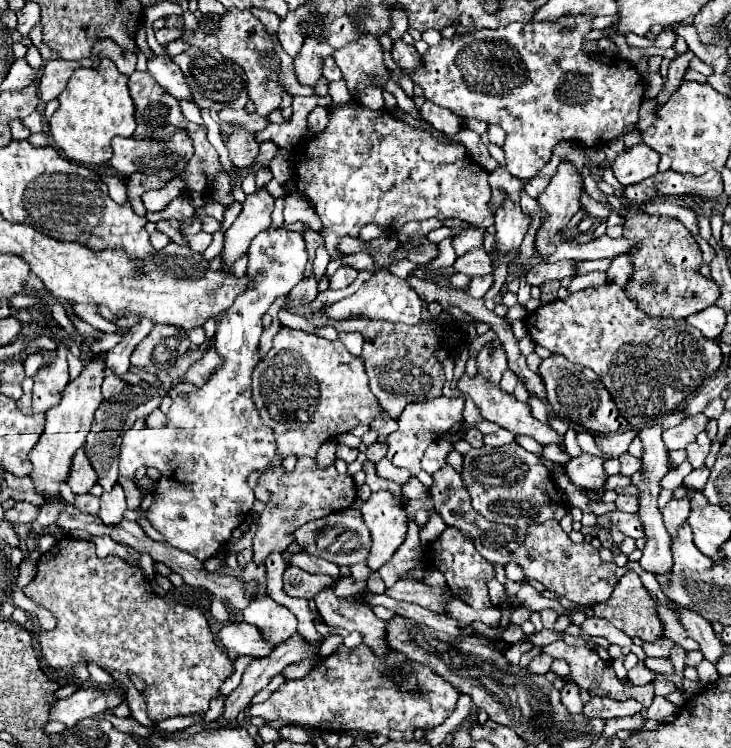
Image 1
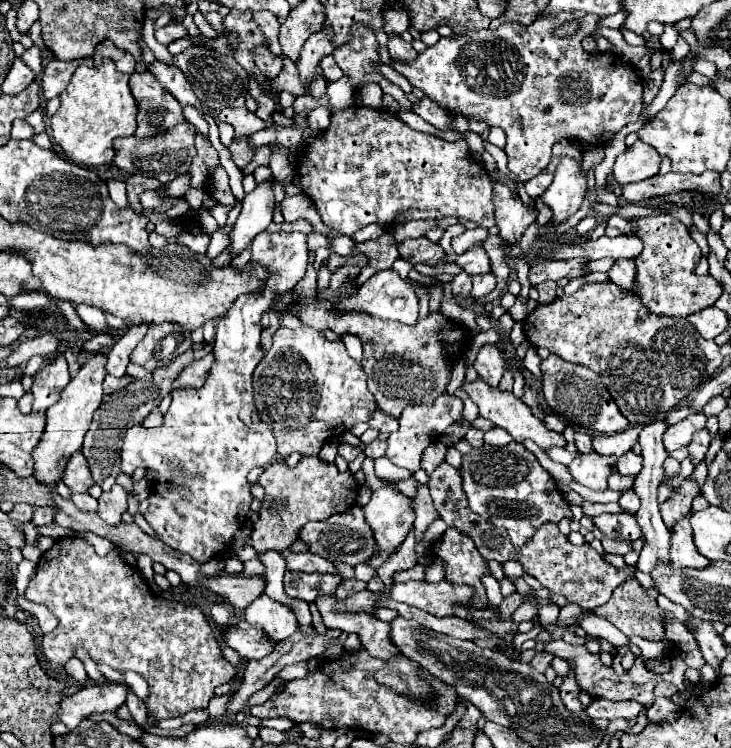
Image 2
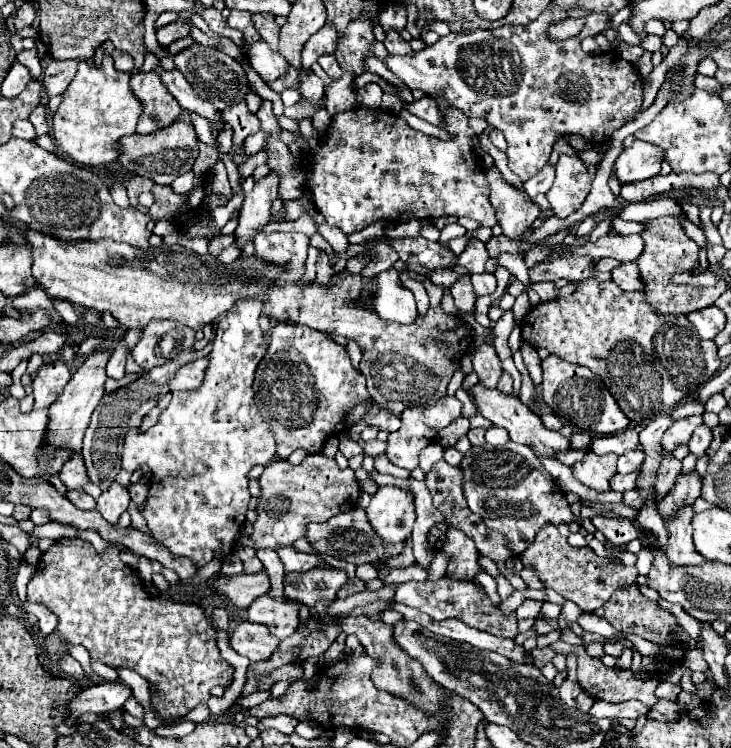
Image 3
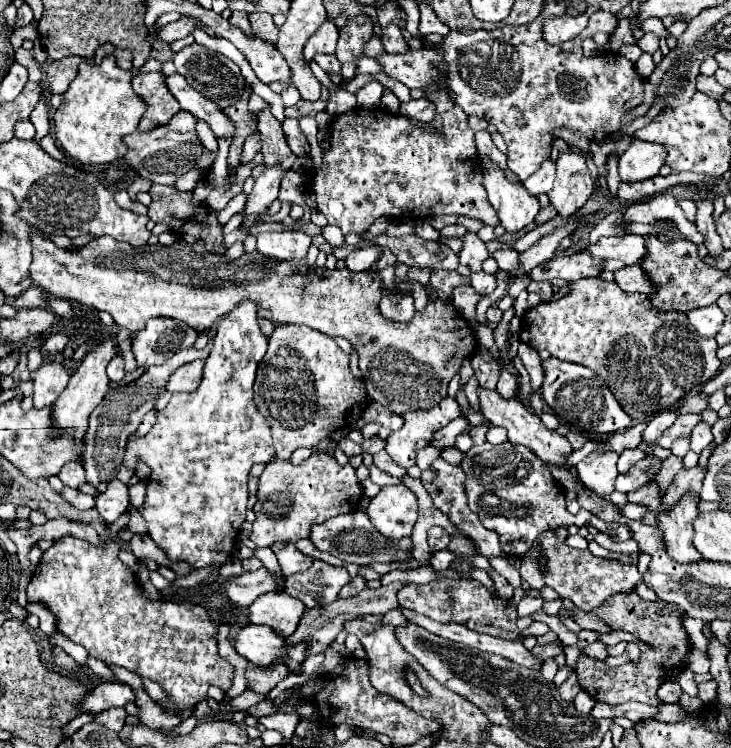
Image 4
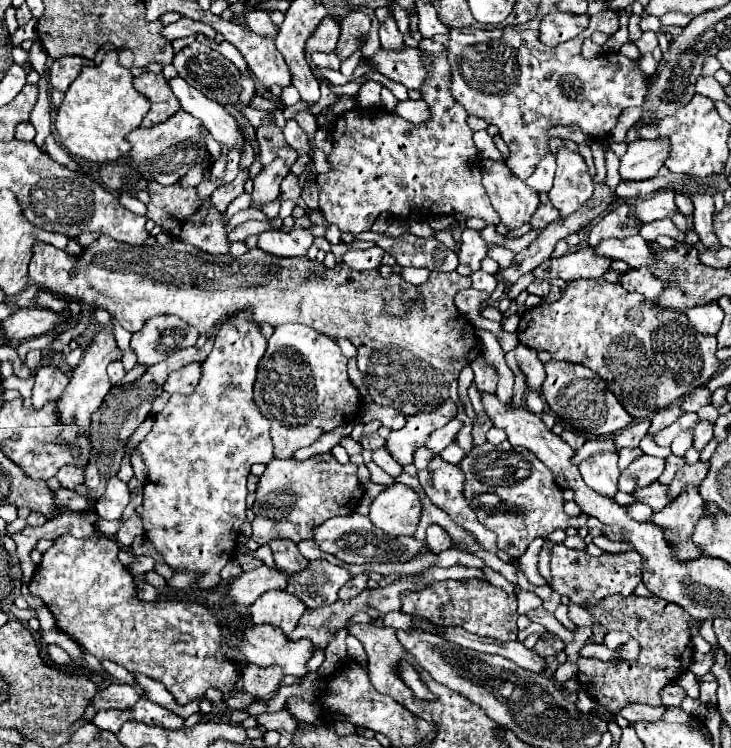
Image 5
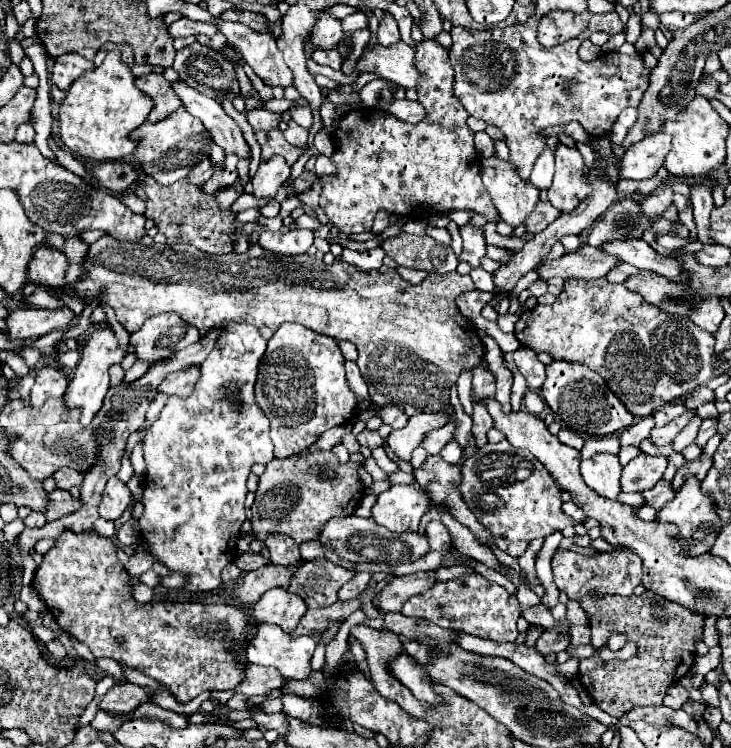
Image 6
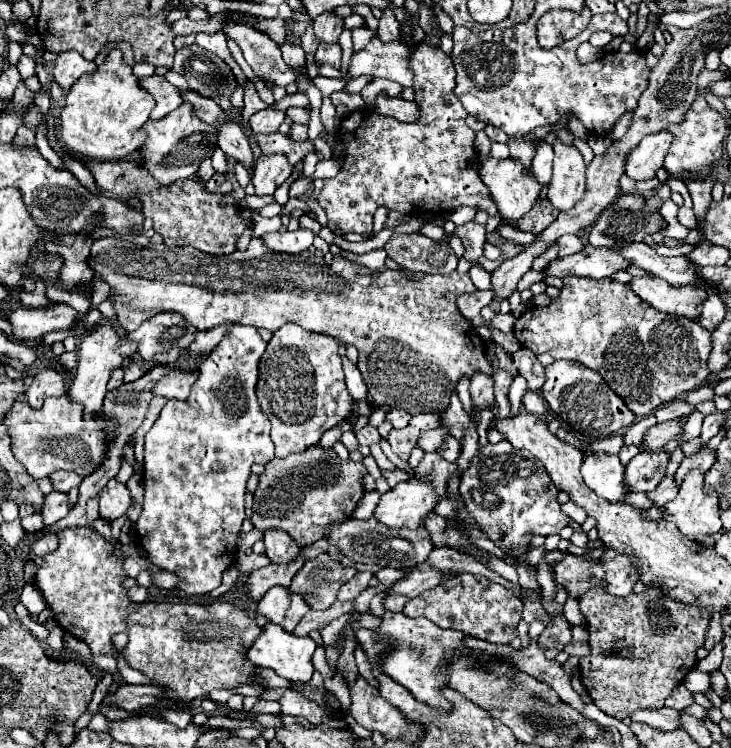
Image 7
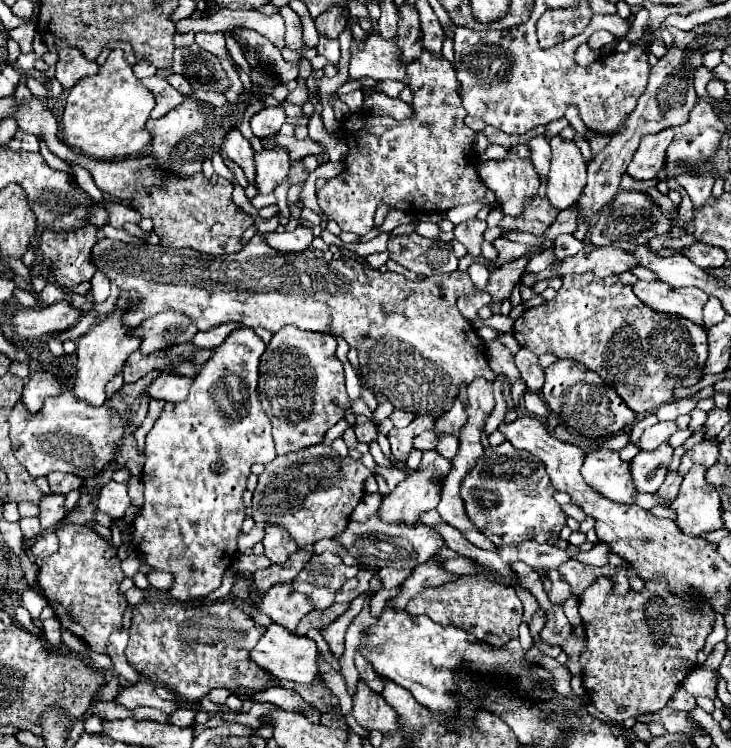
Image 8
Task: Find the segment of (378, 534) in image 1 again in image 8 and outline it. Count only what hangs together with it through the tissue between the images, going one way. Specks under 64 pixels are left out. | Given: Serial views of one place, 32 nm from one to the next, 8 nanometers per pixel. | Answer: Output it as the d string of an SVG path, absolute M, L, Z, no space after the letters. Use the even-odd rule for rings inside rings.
M434 466L420 468L412 472L396 490L384 496L380 506L380 518L388 524L406 522L416 524L420 512L436 508L440 502L440 472Z

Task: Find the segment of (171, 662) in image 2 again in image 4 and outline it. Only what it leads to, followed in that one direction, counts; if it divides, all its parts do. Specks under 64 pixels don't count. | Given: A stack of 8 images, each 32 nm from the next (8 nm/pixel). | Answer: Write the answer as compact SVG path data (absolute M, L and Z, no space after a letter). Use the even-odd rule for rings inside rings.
M72 536L56 540L52 548L44 552L42 562L30 578L28 600L42 602L56 616L58 632L68 636L72 642L82 644L90 656L160 682L170 694L174 706L180 710L206 700L210 686L218 686L228 692L234 680L234 666L218 656L218 628L206 608L190 602L146 600L136 584L134 572L118 560L118 550L120 546L114 540L104 540L102 546L94 546Z

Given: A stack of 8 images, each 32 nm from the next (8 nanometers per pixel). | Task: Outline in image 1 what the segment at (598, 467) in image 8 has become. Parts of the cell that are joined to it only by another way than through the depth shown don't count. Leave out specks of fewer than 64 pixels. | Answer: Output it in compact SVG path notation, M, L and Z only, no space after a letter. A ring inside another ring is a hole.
M582 454L578 458L572 458L566 464L566 472L570 476L570 480L582 488L590 488L590 490L598 490L604 488L606 484L606 472L604 472L604 458L600 456L590 456L590 454Z

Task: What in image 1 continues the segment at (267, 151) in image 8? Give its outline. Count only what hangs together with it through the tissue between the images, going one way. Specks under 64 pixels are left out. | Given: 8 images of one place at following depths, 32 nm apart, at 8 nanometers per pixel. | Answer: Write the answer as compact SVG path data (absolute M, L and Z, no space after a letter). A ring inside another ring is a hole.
M260 188L254 194L246 196L242 212L238 214L230 230L226 230L226 246L220 252L220 256L224 258L222 270L230 270L232 262L240 258L244 252L248 252L252 238L272 224L272 210L274 196L266 188Z

